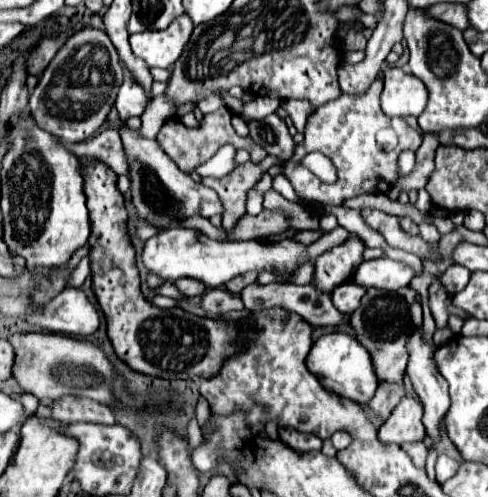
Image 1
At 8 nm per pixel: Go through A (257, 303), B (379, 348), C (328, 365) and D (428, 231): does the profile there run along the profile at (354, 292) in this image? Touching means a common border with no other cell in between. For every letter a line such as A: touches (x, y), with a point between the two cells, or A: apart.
A: touches (336, 307)
B: touches (359, 302)
C: apart
D: apart

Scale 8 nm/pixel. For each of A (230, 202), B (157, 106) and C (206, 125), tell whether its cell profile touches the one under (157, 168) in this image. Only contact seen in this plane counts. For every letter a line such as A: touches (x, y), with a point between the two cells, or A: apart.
A: touches (215, 193)
B: touches (144, 135)
C: touches (170, 158)

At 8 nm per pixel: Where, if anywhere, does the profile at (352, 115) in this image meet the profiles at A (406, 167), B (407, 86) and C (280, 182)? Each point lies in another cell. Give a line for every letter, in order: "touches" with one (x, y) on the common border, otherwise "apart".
A: touches (397, 160)
B: touches (380, 104)
C: touches (291, 185)

